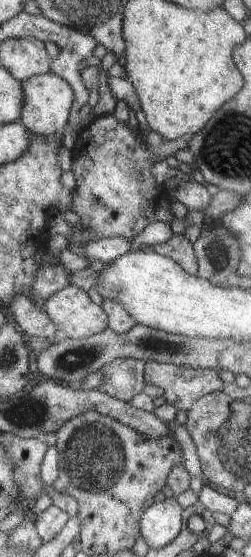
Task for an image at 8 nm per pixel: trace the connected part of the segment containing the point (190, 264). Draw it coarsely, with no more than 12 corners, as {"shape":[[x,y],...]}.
{"shape":[[180,234],[163,244],[140,245],[140,250],[166,256],[196,275],[198,258],[194,245]]}

